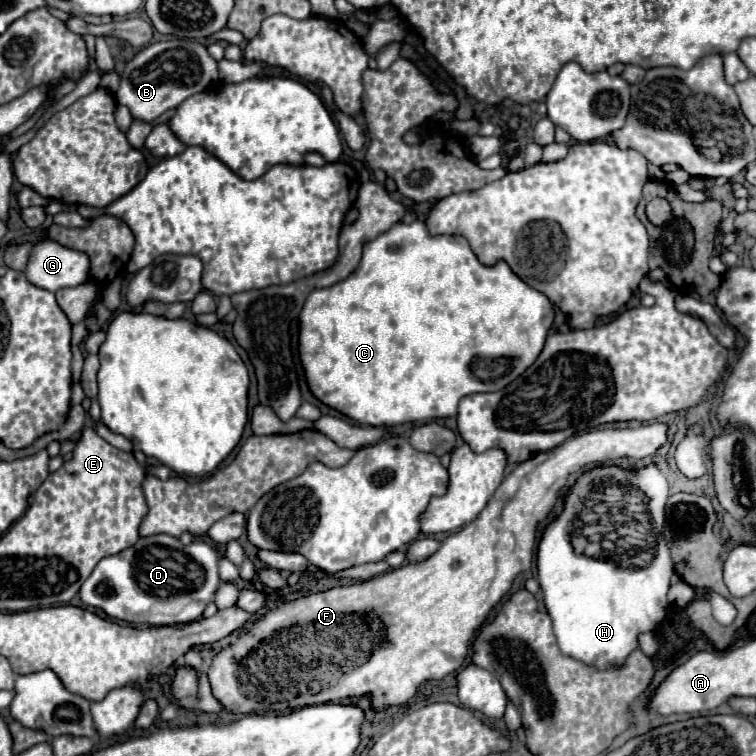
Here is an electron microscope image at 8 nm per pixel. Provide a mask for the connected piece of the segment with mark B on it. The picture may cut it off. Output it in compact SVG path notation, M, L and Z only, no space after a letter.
M169 38L145 46L145 50L127 62L121 74L121 86L115 92L115 100L127 106L135 120L153 122L167 110L177 108L189 96L211 88L217 80L217 62L209 56L201 42Z

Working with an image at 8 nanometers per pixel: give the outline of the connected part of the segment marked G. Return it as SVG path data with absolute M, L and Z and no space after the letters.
M55 240L35 242L25 268L27 280L49 292L83 284L89 272L91 262L85 252L67 248Z

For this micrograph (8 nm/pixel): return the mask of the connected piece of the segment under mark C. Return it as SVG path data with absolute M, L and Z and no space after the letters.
M415 220L411 224L395 224L387 232L379 234L375 240L367 242L363 248L361 264L351 276L347 276L339 284L311 292L299 316L301 320L299 352L301 352L301 362L307 374L309 388L323 404L339 410L341 414L349 416L351 420L359 424L393 428L393 426L407 424L407 422L427 422L427 420L437 420L437 418L451 418L457 414L457 404L463 396L469 396L475 392L503 390L511 380L519 378L537 360L537 356L543 350L547 332L553 324L553 318L555 318L555 310L549 298L541 294L539 290L527 286L509 268L507 262L497 260L493 266L485 266L477 260L469 242L463 236L431 236L427 232L427 226Z

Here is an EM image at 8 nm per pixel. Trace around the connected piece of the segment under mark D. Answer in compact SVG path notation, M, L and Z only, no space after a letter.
M155 534L147 538L139 538L135 546L103 558L93 574L85 580L79 590L81 602L93 608L103 610L107 616L133 622L133 624L151 624L151 626L175 626L175 624L189 624L191 620L201 618L205 606L213 600L221 578L217 572L219 554L205 542L191 542L183 548L183 544L167 534Z

